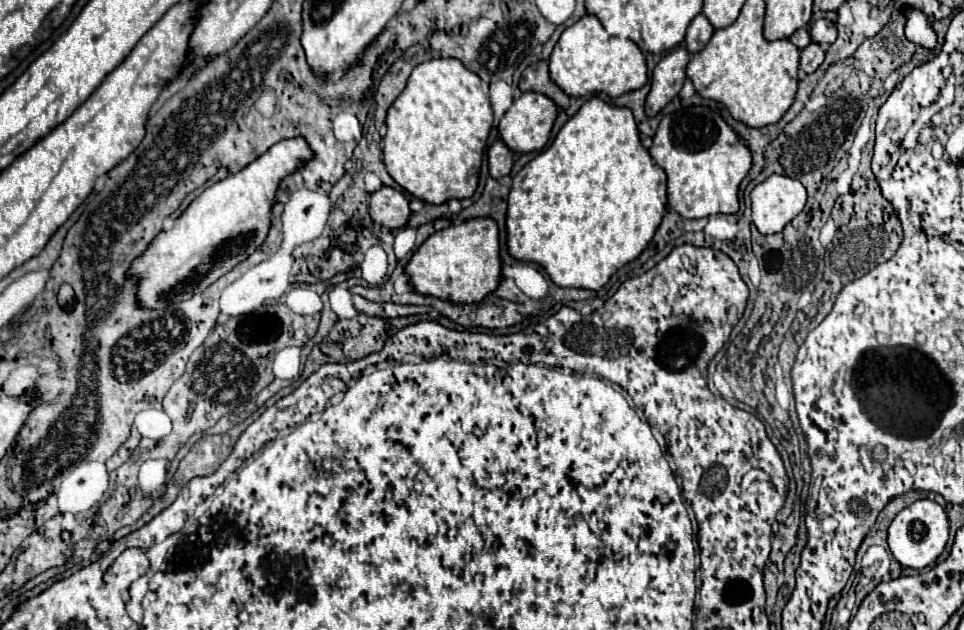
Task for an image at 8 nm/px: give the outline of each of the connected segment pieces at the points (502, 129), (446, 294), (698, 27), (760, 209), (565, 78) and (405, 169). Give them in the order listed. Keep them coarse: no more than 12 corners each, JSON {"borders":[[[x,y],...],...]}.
{"borders":[[[522,93],[498,123],[514,153],[548,143],[558,107]],[[498,227],[430,235],[404,265],[412,289],[454,305],[498,287]],[[700,13],[692,19],[684,47],[698,53],[710,41],[714,29]],[[770,175],[752,193],[762,235],[782,231],[806,205],[798,179]],[[594,15],[548,59],[568,97],[620,97],[648,81],[644,53]],[[414,67],[386,115],[390,177],[426,203],[472,197],[488,85]]]}

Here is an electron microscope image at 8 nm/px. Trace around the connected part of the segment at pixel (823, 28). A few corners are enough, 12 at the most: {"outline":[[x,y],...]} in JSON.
{"outline":[[818,19],[810,27],[810,41],[828,47],[836,39],[832,21]]}

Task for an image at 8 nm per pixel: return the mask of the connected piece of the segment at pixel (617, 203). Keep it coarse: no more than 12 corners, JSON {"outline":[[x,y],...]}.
{"outline":[[590,97],[514,177],[506,247],[598,291],[652,239],[666,175]]}

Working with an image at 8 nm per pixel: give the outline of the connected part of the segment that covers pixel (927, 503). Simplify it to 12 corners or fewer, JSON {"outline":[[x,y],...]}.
{"outline":[[930,499],[888,527],[902,567],[924,569],[944,551],[948,517]]}

